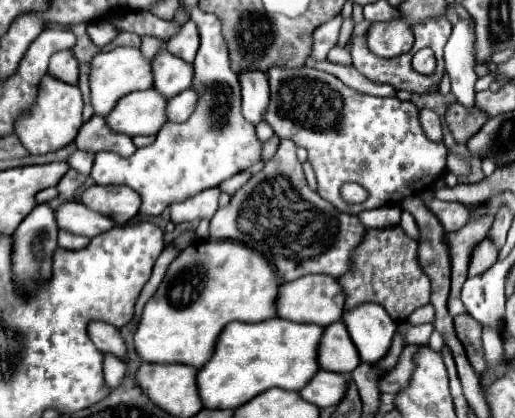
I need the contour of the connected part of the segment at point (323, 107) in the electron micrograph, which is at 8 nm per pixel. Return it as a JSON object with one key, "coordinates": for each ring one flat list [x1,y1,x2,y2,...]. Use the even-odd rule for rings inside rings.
{"coordinates":[[301,66,297,70,273,68,269,70,269,84,271,84,271,102,265,112,265,122,275,130,279,138,289,138,297,146,307,148,309,162,315,170,319,184,317,192,337,210,359,214,361,210,399,204,403,198,417,196,429,190,437,182,437,178,445,174,447,148,443,142,431,142,423,134,419,124,419,110,413,102,361,94,345,86,333,74,309,66],[347,182,361,184,369,192,369,198,361,204,347,204,341,198,341,186]]}

